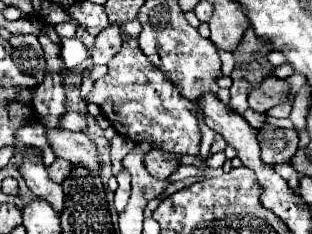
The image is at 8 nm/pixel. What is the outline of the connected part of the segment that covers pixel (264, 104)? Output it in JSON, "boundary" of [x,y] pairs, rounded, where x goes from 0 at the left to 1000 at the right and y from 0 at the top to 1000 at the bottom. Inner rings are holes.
{"boundary":[[[846,329],[840,363],[808,363],[795,397],[795,440],[821,483],[853,483],[891,432],[929,397],[929,372],[891,329]]]}

